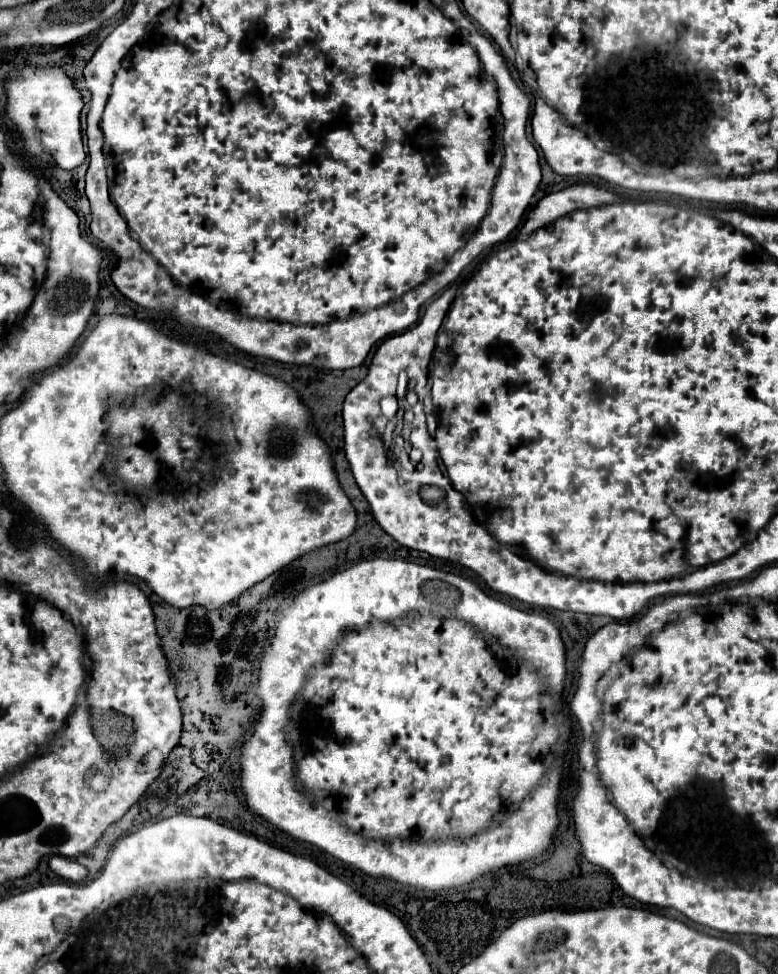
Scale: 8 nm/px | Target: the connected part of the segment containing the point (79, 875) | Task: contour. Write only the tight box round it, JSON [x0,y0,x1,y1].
[49,856,87,882]

